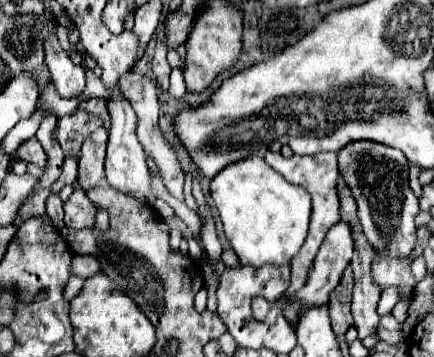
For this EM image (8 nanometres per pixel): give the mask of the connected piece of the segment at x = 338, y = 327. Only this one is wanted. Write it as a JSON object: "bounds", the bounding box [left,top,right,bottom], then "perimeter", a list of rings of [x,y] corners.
{"bounds":[329,265,353,335],"perimeter":[[[347,265],[343,271],[341,283],[331,293],[329,301],[329,315],[331,315],[331,327],[335,335],[345,335],[347,329],[353,325],[351,317],[351,287],[353,287],[353,269]]]}

